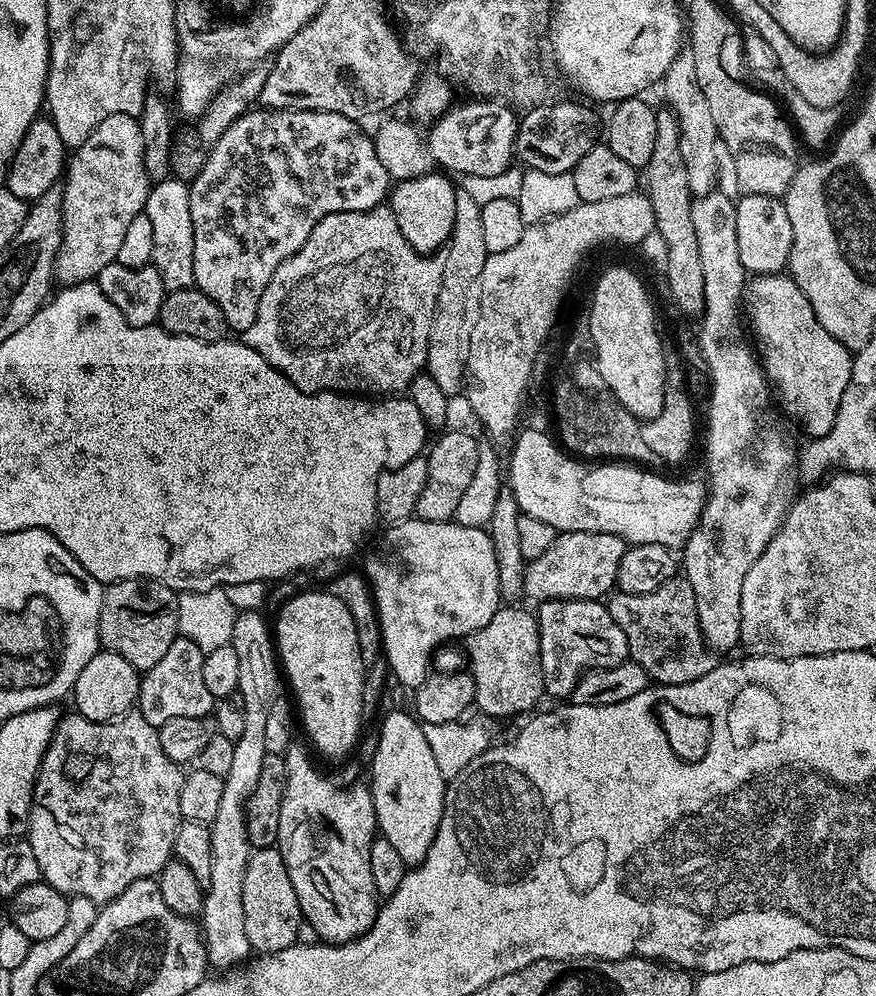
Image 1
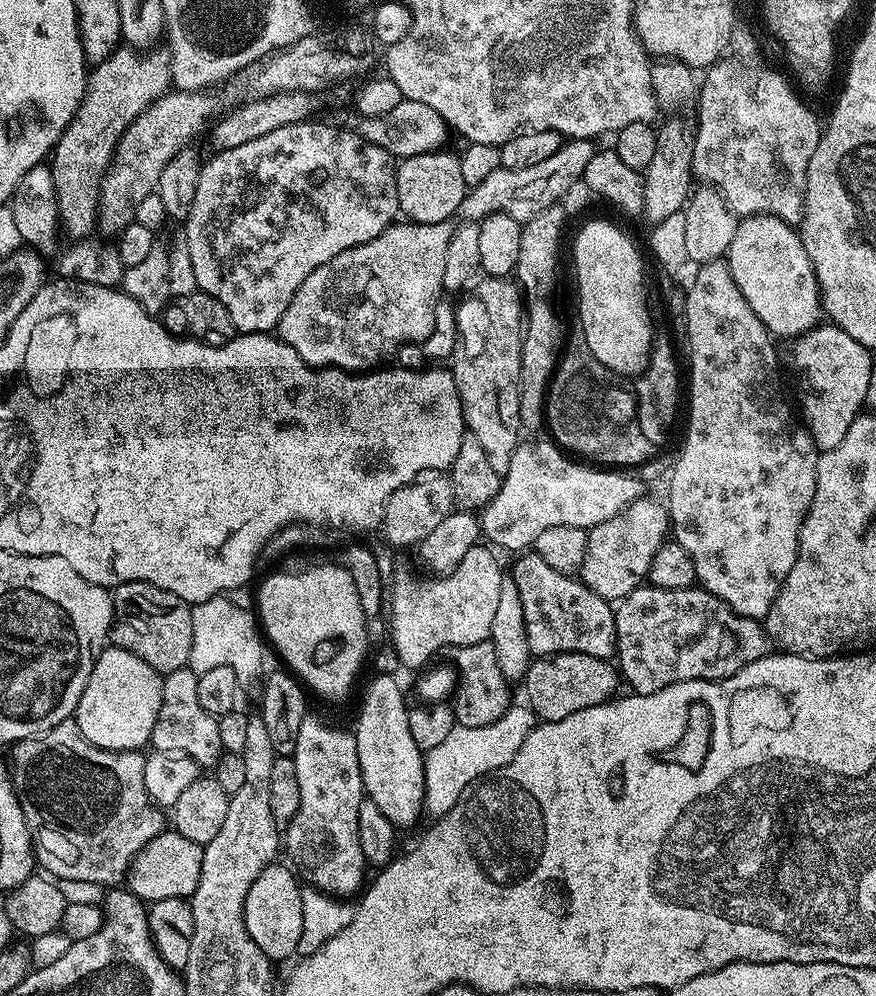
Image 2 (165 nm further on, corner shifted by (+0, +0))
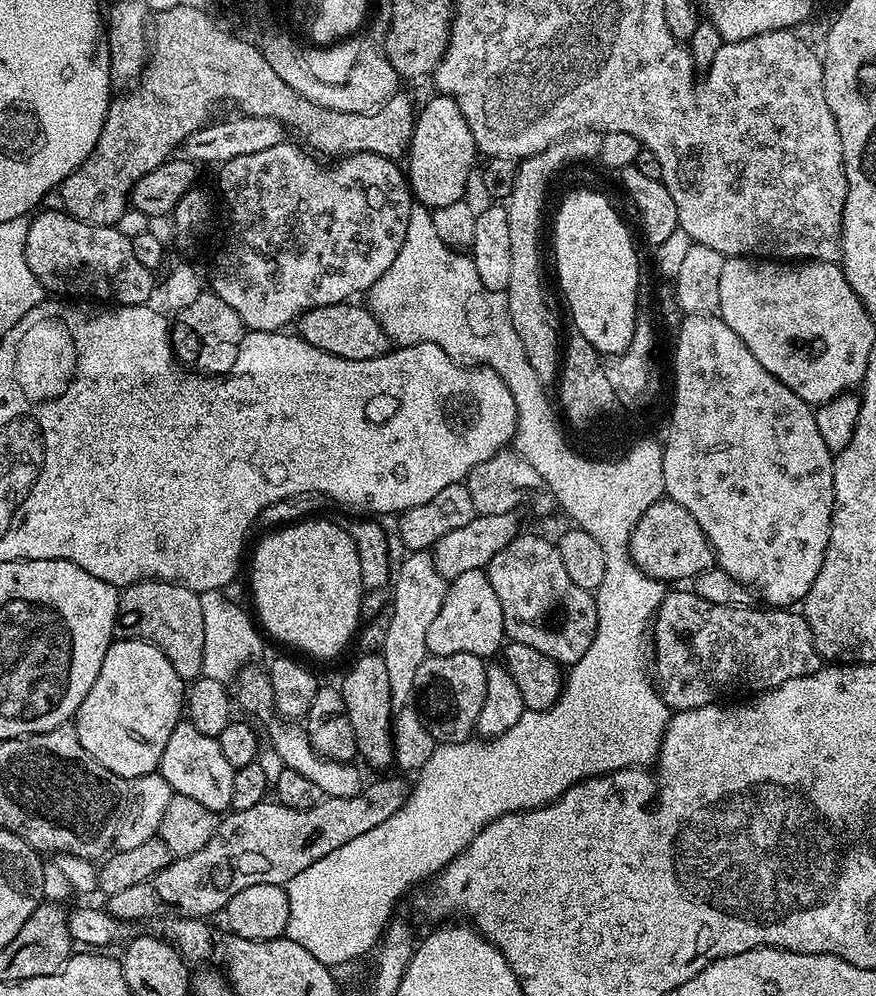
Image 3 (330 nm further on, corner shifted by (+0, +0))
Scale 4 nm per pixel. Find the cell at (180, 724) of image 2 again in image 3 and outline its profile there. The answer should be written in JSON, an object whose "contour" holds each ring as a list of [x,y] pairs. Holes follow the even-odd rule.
{"contour":[[[187,718],[181,719],[174,726],[170,742],[166,742],[166,750],[162,750],[158,773],[177,796],[194,798],[217,814],[227,813],[232,808],[236,769],[230,766],[230,762],[226,762],[222,746],[218,746],[216,737],[202,734],[202,730],[196,729]]]}

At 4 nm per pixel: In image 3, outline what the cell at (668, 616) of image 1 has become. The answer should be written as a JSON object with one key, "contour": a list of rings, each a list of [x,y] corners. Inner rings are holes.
{"contour":[[[691,590],[669,591],[656,610],[650,629],[654,641],[654,683],[669,709],[685,712],[698,706],[723,701],[731,692],[759,694],[795,676],[816,672],[822,657],[814,646],[810,626],[799,611],[784,606],[737,606],[706,602]]]}

